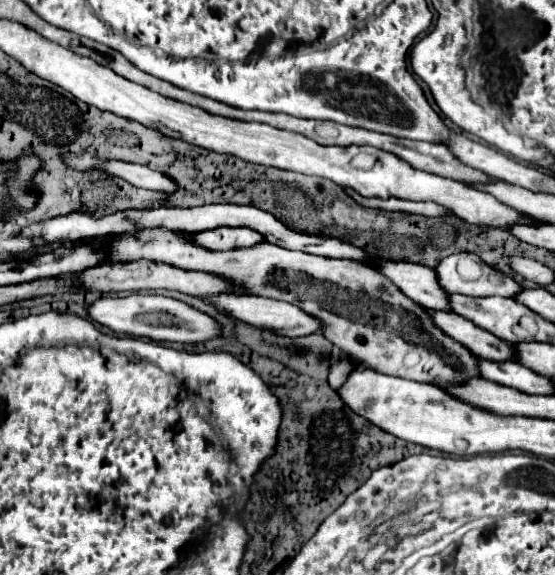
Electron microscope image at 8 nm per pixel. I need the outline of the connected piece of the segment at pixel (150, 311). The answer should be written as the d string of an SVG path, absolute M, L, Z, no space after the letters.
M131 293L127 297L101 297L89 307L93 321L113 329L115 333L147 337L153 341L179 341L179 343L203 343L221 335L221 325L207 313L197 311L181 301L161 297L161 295L139 295Z

